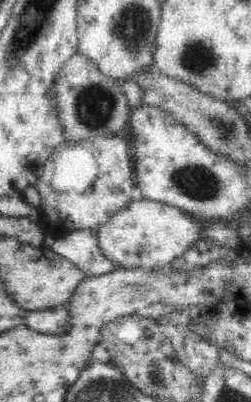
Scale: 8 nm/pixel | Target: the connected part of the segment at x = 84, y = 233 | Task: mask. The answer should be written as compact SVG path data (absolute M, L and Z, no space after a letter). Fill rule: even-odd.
M95 229L72 231L71 237L67 235L64 237L45 236L43 247L46 250L55 249L65 259L71 259L86 276L98 276L120 267L101 253ZM61 239L65 243L59 243Z

